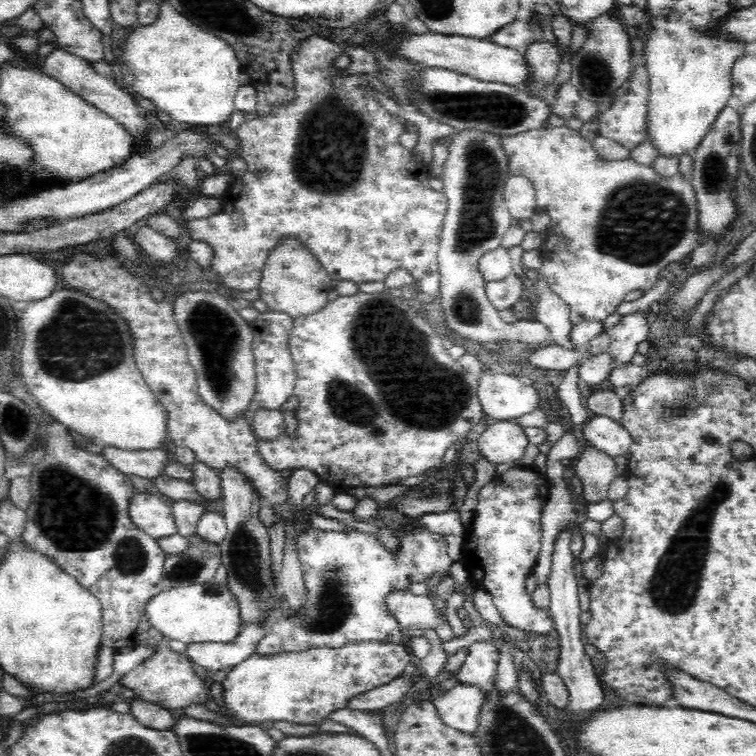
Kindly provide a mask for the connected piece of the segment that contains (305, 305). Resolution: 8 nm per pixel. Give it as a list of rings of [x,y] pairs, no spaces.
[[[288,238],[268,256],[258,289],[270,311],[282,312],[296,319],[322,310],[330,300],[339,296],[332,282],[332,278],[311,252],[299,240]]]

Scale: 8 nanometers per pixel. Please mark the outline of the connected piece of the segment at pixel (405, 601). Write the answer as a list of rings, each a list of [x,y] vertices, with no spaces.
[[[392,592],[387,599],[388,611],[398,620],[402,628],[432,628],[442,642],[455,637],[454,626],[449,617],[444,617],[429,595],[416,592]]]

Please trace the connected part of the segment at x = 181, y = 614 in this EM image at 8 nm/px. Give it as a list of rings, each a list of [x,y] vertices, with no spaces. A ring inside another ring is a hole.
[[[214,579],[160,592],[148,602],[144,615],[151,627],[187,645],[195,642],[232,642],[243,627],[240,604],[236,603],[236,596],[228,588],[228,582],[218,583]]]

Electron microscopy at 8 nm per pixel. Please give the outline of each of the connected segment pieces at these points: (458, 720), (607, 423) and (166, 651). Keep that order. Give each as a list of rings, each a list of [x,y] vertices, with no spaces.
[[[460,682],[444,692],[435,691],[428,699],[435,704],[444,724],[472,734],[478,728],[486,693],[478,685]]]
[[[608,415],[589,418],[580,427],[586,444],[600,449],[610,456],[626,455],[633,442],[632,436]]]
[[[158,648],[137,664],[128,674],[125,674],[120,682],[124,687],[132,689],[136,697],[153,702],[168,710],[184,710],[192,704],[204,704],[208,700],[210,688],[204,684],[204,680],[190,668],[190,659],[183,653],[172,651],[170,648]]]

